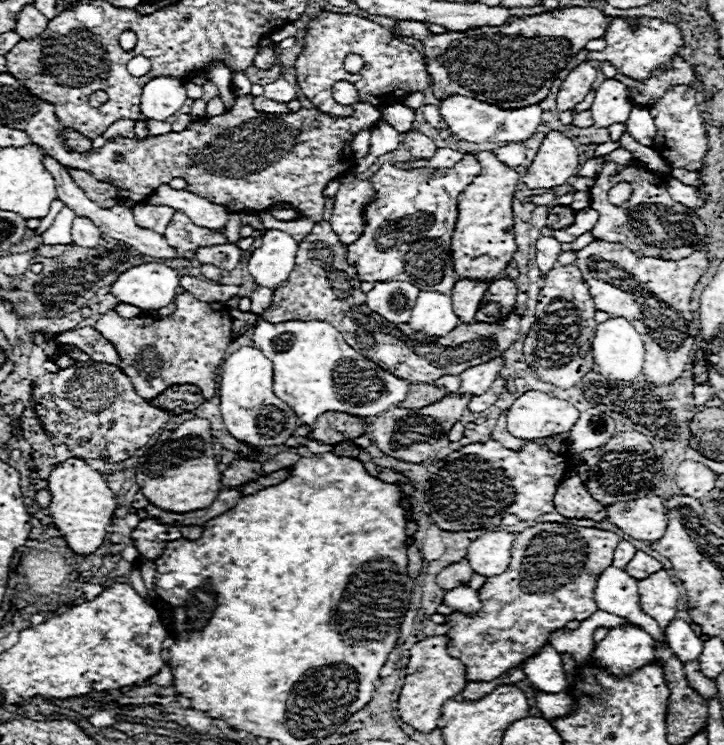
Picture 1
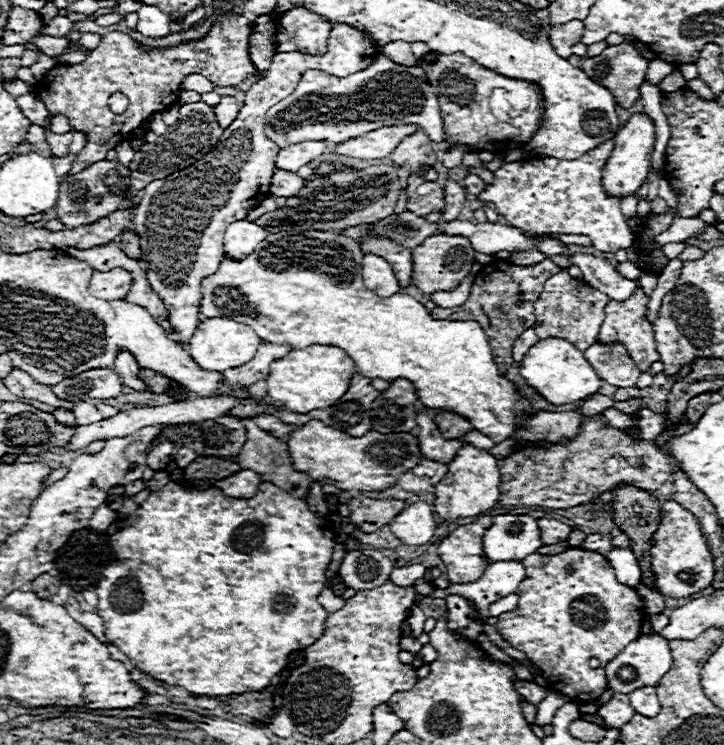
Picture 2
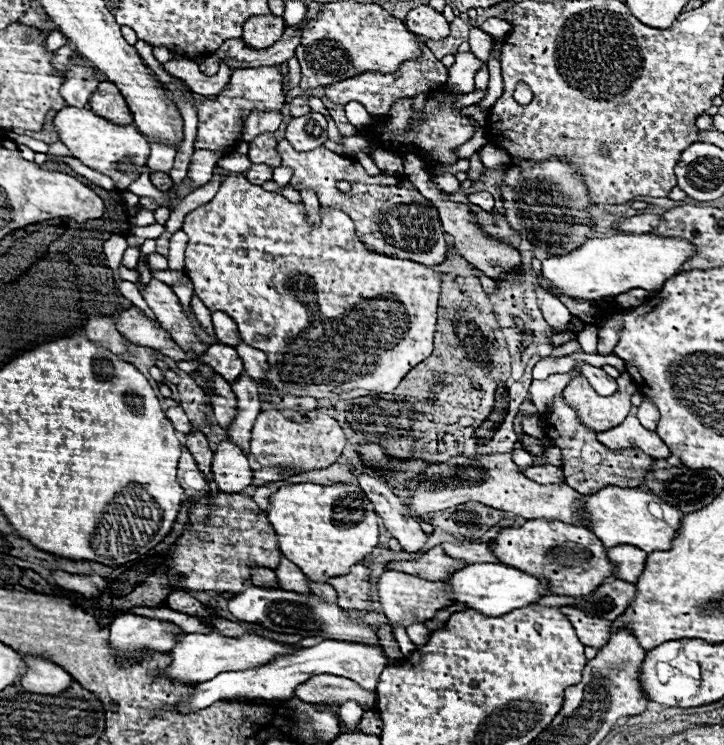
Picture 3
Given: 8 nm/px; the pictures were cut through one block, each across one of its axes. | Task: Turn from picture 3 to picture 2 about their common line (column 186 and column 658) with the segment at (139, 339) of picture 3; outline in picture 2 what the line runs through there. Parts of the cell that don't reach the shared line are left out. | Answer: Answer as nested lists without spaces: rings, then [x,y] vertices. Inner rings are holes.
[[[640,286],[634,292],[634,296],[626,302],[610,300],[608,308],[606,308],[606,320],[604,320],[604,324],[600,328],[600,334],[598,334],[598,342],[622,342],[628,348],[628,354],[636,362],[640,372],[650,372],[652,362],[658,362],[658,358],[660,358],[658,350],[656,350],[656,344],[654,344],[652,326],[644,318],[646,304],[648,304],[648,296],[644,296]]]

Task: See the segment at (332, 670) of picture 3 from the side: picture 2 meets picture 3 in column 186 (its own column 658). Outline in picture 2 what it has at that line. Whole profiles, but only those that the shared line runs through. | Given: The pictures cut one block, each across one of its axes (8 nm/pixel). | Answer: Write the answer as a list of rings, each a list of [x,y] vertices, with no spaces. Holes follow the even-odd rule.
[[[656,686],[638,688],[638,690],[630,692],[628,698],[632,702],[632,708],[638,714],[644,714],[644,716],[652,718],[652,716],[656,716],[660,712],[660,702],[658,702],[658,696],[656,696]]]

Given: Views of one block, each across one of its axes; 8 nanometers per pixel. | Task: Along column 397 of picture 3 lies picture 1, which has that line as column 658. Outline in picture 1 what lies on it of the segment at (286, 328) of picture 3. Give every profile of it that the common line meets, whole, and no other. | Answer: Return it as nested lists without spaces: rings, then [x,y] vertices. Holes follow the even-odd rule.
[[[594,240],[586,248],[578,250],[576,256],[576,266],[590,288],[596,310],[628,318],[644,338],[646,382],[652,386],[676,382],[676,378],[680,378],[680,374],[694,362],[692,348],[698,326],[692,322],[694,316],[690,310],[690,294],[708,270],[708,252],[696,250],[692,256],[674,262],[636,254],[624,244]]]

